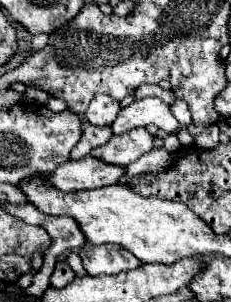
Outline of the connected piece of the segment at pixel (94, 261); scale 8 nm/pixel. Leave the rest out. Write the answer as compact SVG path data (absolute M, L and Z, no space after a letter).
M86 244L82 246L82 252L78 252L82 258L82 264L90 276L98 274L118 274L124 270L140 268L140 260L132 256L128 250L112 244Z

